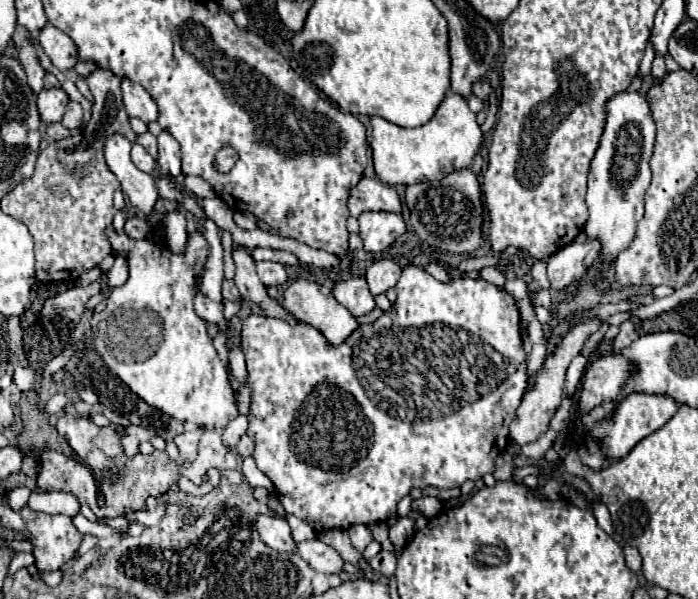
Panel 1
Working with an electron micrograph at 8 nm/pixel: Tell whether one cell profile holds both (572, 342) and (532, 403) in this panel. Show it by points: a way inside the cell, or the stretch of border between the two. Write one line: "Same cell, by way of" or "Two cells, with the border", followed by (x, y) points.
Same cell, by way of (553, 373)

